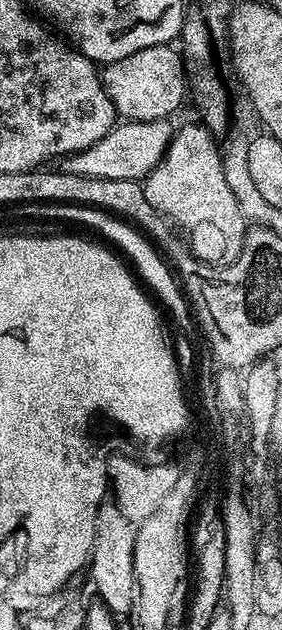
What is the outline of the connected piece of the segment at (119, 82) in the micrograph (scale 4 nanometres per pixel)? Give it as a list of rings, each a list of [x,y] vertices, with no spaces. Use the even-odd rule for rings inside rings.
[[[171,44],[146,47],[103,66],[104,90],[124,121],[162,121],[186,101],[186,62]]]

